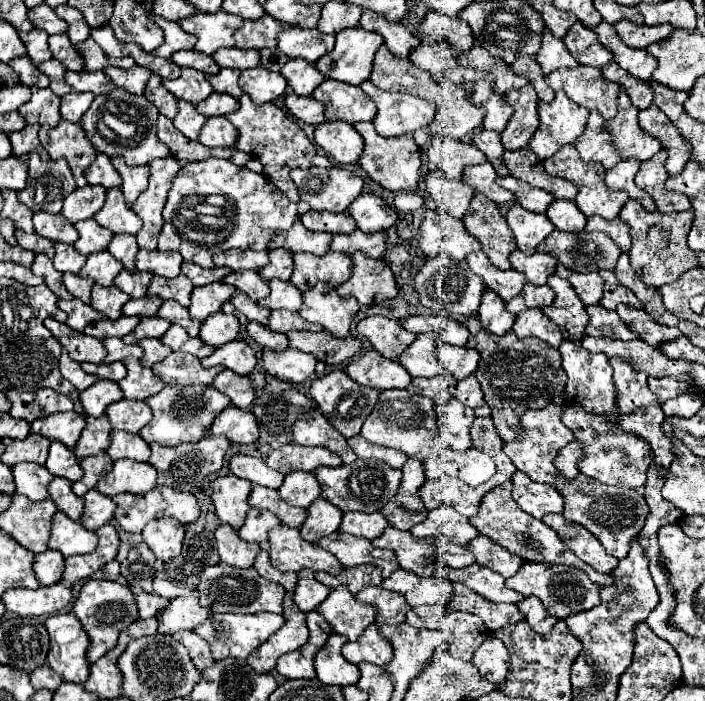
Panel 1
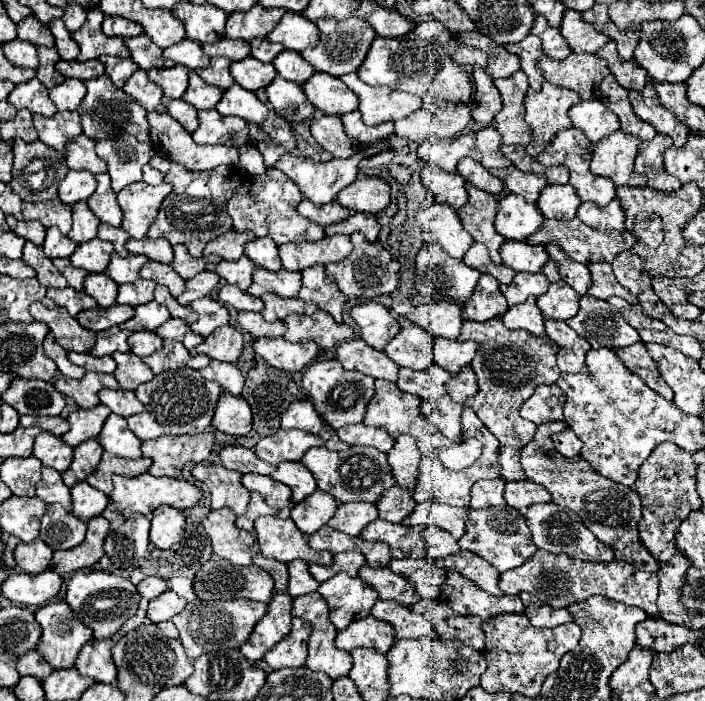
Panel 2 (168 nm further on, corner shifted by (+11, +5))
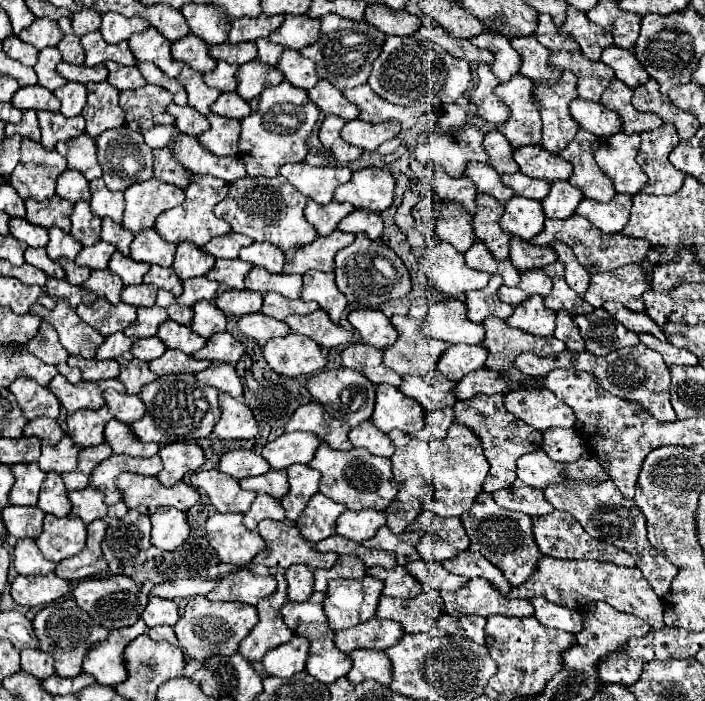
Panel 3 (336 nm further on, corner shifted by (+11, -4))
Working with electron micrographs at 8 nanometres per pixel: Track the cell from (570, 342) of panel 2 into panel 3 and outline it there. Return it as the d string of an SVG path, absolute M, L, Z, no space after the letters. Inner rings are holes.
M565 310L557 312L555 338L563 340L571 352L581 352L585 348L585 342L581 340L579 328L577 328L577 324L573 324L573 316L569 316Z

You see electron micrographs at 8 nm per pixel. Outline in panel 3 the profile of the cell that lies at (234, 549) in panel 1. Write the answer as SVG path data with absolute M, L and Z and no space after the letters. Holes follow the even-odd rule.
M211 514L207 518L207 540L217 550L219 560L231 566L245 566L251 558L265 548L259 532L253 532L243 526L243 514Z

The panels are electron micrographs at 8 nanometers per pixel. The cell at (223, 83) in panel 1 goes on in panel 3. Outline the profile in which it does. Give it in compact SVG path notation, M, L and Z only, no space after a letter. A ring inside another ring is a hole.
M219 60L215 70L205 74L205 84L211 86L211 88L217 88L221 92L235 92L235 88L237 88L237 78L235 78L237 70L239 70L237 64L229 64L229 62Z

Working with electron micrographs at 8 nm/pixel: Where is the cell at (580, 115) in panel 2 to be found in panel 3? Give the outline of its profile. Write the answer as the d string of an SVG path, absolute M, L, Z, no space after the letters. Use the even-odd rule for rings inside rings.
M575 98L571 102L571 116L581 128L589 130L595 136L617 134L621 132L623 126L623 120L615 110L603 106L601 102L591 102L581 98Z

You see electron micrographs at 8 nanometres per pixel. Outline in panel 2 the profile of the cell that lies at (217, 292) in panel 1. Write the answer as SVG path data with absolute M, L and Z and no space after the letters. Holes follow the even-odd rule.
M203 271L201 275L195 275L193 279L187 281L187 289L183 291L181 297L177 297L177 301L181 305L191 305L195 299L207 297L219 283L219 275L213 271Z

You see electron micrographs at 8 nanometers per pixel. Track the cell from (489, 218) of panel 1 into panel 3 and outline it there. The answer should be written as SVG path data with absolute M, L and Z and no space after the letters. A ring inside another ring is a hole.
M479 194L477 196L479 212L473 216L473 228L475 236L487 244L487 248L493 252L495 258L503 260L509 256L509 232L505 232L499 226L499 220L503 216L503 206L493 196Z

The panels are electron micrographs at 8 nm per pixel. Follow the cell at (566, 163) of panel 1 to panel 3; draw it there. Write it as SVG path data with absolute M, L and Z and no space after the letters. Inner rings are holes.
M579 128L573 142L569 142L569 146L559 152L559 156L573 164L575 170L569 182L579 186L585 198L609 202L615 196L613 182L609 180L609 176L605 176L605 172L601 172L601 168L597 168L597 162L593 158L595 148L599 148L597 136Z

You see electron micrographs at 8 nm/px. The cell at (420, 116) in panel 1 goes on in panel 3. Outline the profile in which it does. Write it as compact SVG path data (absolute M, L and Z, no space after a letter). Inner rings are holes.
M367 84L345 90L343 94L361 110L359 118L365 120L365 122L399 120L399 122L405 122L405 128L413 126L413 118L407 118L407 108L405 106L395 106L391 102L385 102Z

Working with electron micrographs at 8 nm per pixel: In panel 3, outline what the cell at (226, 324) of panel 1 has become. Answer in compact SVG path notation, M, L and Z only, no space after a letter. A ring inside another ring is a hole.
M199 300L193 304L193 322L191 330L195 330L199 336L209 338L217 332L225 332L225 314L209 300Z

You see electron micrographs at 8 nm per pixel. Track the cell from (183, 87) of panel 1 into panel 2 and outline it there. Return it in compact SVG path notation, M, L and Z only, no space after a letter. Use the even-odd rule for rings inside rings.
M175 65L173 69L151 69L147 73L149 79L157 83L169 99L179 99L187 91L191 69L185 69L183 65Z

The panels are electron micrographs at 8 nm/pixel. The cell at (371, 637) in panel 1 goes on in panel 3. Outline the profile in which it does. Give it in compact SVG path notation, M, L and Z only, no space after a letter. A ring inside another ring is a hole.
M371 618L369 622L361 622L353 628L335 632L335 646L345 654L351 654L357 648L387 650L389 646L397 644L401 636L403 636L403 628L397 622Z

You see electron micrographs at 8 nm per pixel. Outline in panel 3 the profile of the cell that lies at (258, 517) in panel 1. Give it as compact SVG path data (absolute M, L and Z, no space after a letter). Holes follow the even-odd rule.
M257 494L257 498L253 500L249 512L245 514L245 526L249 530L257 530L257 524L265 518L271 518L271 520L285 520L285 510L281 506L279 500L275 500L273 496L269 494Z

